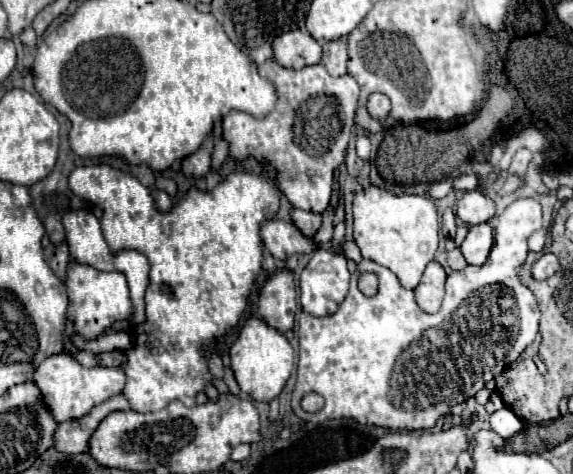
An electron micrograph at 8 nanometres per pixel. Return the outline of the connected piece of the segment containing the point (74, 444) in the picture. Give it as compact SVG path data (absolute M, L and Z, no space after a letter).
M114 395L108 401L94 407L88 415L72 421L58 423L54 431L54 449L62 453L86 453L90 435L94 433L94 427L112 411L128 411L130 403L124 395Z

